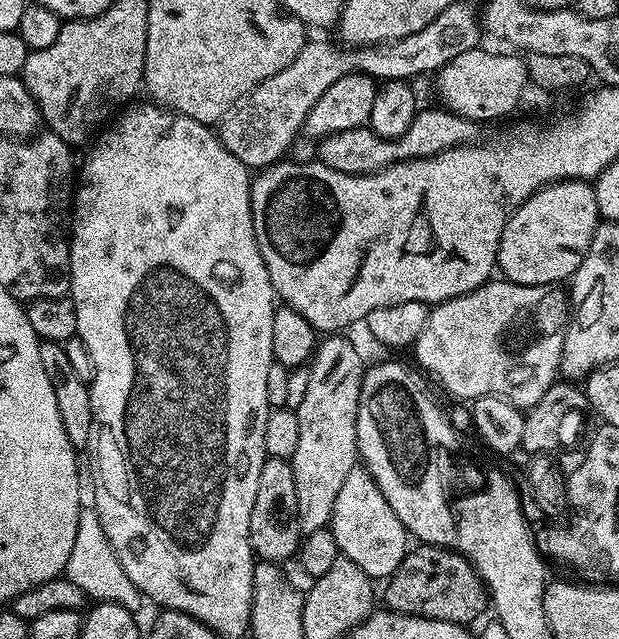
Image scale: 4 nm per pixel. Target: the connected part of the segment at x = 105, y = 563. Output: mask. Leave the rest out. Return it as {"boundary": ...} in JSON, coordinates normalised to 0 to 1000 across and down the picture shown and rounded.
{"boundary":[[[136,795],[128,804],[124,844],[118,844],[118,862],[111,862],[105,901],[108,908],[124,912],[124,919],[131,919],[131,925],[149,942],[183,944],[189,950],[202,950],[215,961],[223,961],[225,951],[234,947],[231,930],[221,919],[215,919],[215,906],[202,900],[202,887],[195,887],[195,875],[189,875],[176,850],[176,837],[170,837],[170,825],[163,825],[163,812],[153,804],[152,795]]]}

